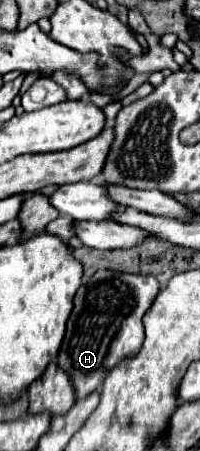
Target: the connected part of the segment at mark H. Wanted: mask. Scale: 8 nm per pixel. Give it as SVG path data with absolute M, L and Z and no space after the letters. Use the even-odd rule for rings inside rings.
M99 270L91 280L93 282L83 284L75 294L75 306L67 320L63 348L57 356L59 368L63 368L71 378L77 400L87 398L97 390L103 384L107 370L139 352L145 338L141 318L159 292L155 276Z

